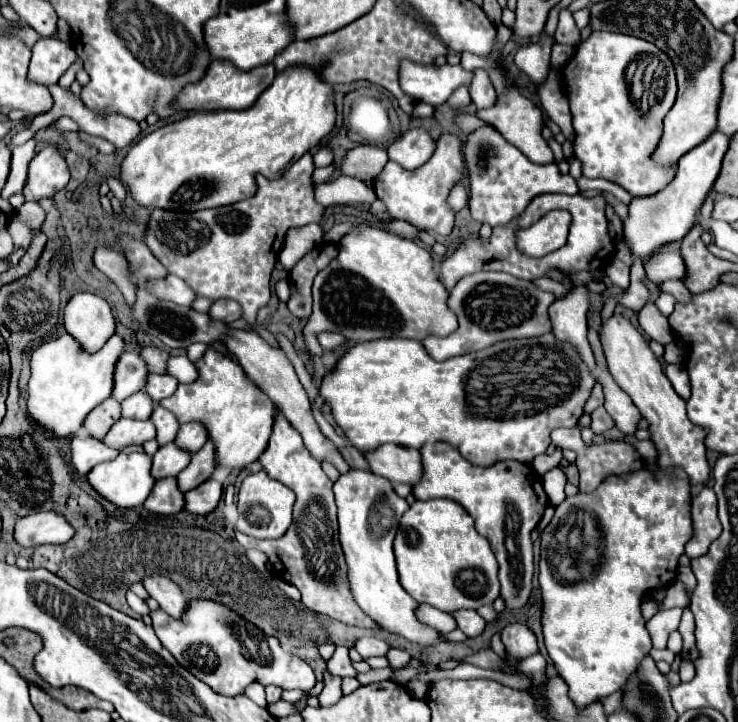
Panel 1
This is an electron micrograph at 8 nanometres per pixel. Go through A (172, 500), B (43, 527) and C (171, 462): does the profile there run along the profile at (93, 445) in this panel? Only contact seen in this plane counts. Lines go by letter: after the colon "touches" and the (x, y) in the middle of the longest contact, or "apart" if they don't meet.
A: apart
B: apart
C: apart

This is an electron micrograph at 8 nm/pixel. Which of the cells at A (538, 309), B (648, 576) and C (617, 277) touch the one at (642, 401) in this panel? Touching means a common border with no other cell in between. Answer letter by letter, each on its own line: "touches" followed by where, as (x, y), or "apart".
A: apart
B: touches (678, 466)
C: apart

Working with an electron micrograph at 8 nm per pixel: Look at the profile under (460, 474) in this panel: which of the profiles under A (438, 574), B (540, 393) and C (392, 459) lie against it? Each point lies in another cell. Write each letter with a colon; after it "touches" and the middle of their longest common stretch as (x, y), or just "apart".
A: touches (474, 528)
B: touches (468, 459)
C: touches (422, 467)

